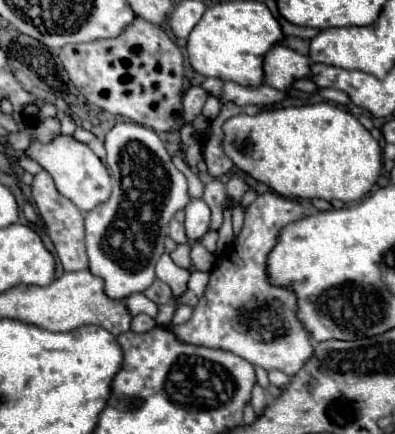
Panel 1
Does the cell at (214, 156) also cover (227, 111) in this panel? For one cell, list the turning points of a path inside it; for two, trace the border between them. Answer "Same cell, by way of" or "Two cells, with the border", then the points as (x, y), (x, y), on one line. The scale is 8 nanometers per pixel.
Same cell, by way of (216, 128)

